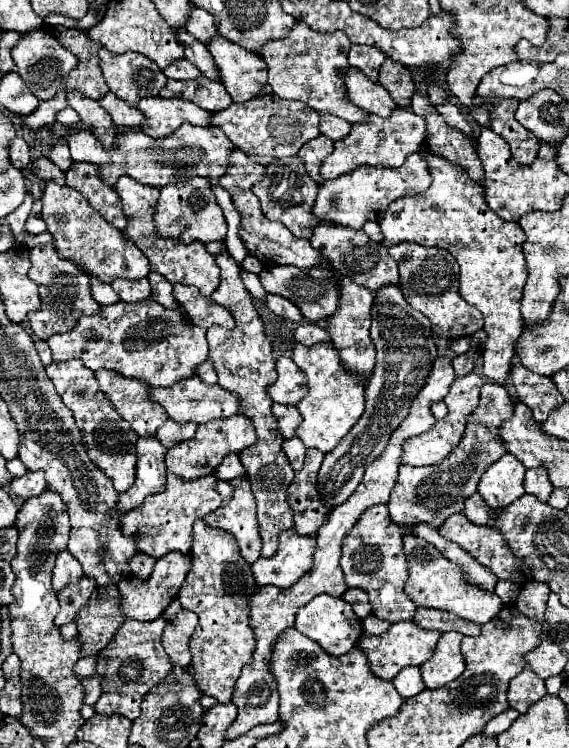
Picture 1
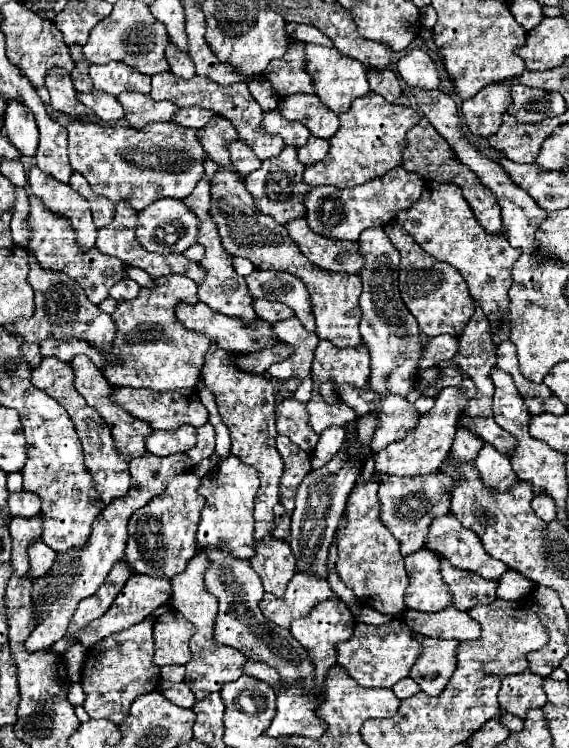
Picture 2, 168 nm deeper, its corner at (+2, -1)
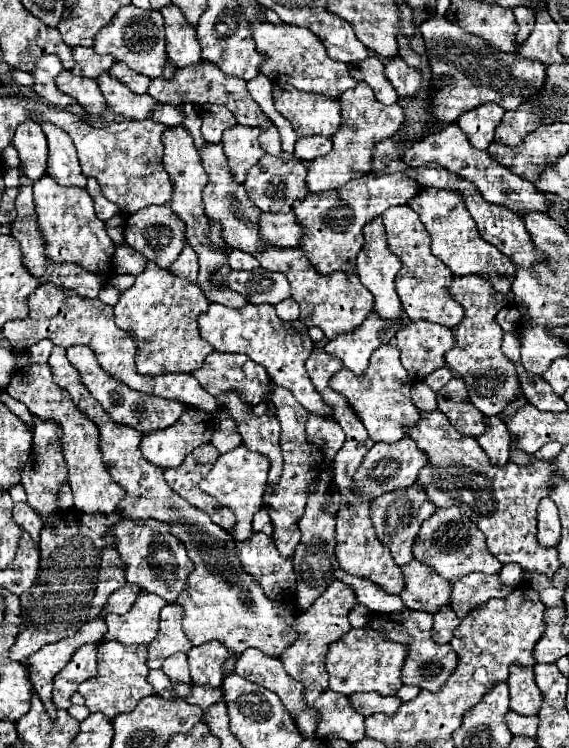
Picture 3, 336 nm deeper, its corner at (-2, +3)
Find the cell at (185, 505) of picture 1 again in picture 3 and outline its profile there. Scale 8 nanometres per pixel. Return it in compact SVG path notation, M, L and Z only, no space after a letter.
M119 520L113 528L113 538L125 568L127 582L137 584L143 592L153 592L167 602L177 602L177 596L187 586L187 578L193 566L187 552L183 550L183 544L175 536L171 536L171 530L167 530L163 522L155 520Z

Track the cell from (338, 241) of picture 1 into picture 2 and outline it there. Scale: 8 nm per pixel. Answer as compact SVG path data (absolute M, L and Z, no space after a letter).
M299 218L287 226L291 238L297 246L301 246L301 252L319 268L339 272L345 276L359 276L363 268L363 252L359 242L345 242L327 238L321 234L311 232L305 218Z

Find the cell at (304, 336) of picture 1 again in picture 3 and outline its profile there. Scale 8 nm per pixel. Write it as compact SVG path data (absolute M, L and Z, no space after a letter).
M213 352L205 358L203 366L193 372L193 376L201 382L201 386L209 394L219 396L223 392L237 392L237 394L241 394L241 400L249 406L257 406L261 402L267 402L269 394L271 394L271 380L267 376L267 370L263 370L263 366L259 366L251 358L247 358L245 354Z

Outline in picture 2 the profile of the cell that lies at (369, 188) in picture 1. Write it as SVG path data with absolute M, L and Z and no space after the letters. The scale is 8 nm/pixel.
M403 166L389 170L383 178L373 178L371 182L353 188L339 190L337 186L315 186L305 196L305 208L307 208L305 220L309 228L321 236L331 236L339 240L341 238L357 240L363 230L373 226L383 228L389 222L393 222L399 210L407 210L419 200L423 188L425 188L425 180L419 174L405 170Z

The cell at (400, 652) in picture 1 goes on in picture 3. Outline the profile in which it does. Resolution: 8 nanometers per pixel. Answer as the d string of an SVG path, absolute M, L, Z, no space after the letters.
M353 628L347 632L339 642L333 642L327 652L327 674L329 674L329 688L335 692L341 692L345 696L351 696L355 692L379 692L381 696L393 696L403 686L401 682L401 668L403 668L403 656L407 656L407 646L399 646L397 642L387 642L379 630L371 628Z

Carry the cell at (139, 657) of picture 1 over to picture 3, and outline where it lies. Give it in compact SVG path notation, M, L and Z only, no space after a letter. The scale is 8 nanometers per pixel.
M107 642L103 646L99 646L99 652L97 652L97 676L85 680L83 684L79 684L79 690L77 690L85 698L85 706L89 708L89 712L101 712L105 718L113 720L121 712L133 712L135 706L145 696L151 696L153 686L147 684L147 680L145 680L145 676L149 672L145 660L147 660L147 646L123 646L121 642Z

